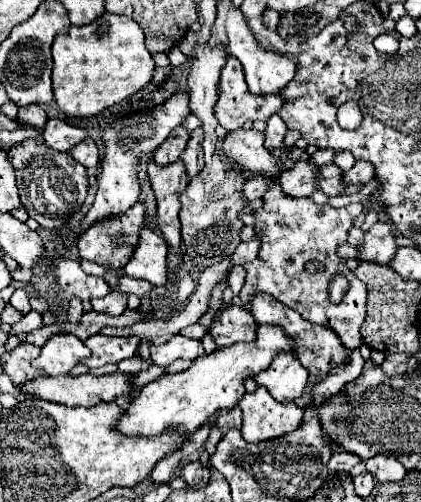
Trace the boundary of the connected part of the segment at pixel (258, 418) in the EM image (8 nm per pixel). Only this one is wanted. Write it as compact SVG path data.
M257 387L255 393L245 393L239 401L243 409L243 439L247 443L259 443L293 433L303 423L303 409L293 401L275 401L265 387Z

